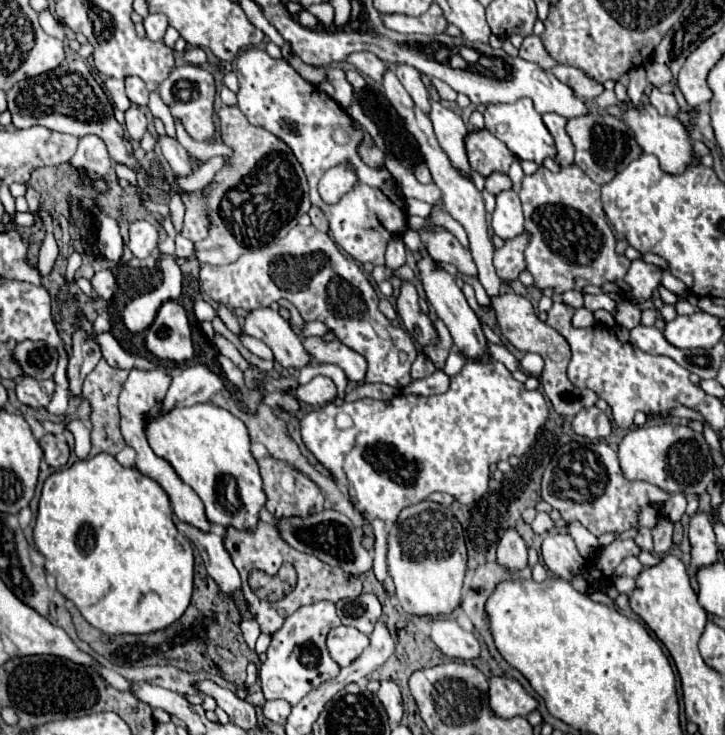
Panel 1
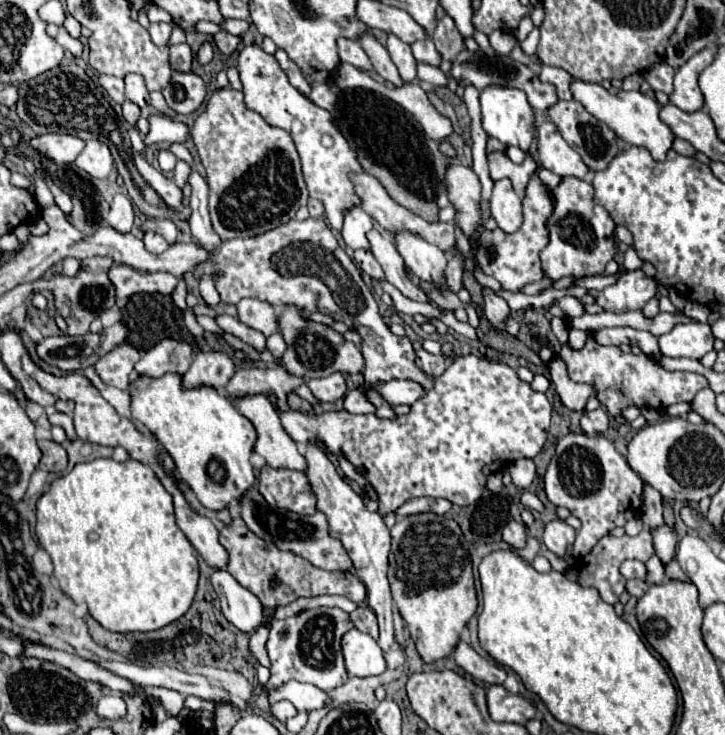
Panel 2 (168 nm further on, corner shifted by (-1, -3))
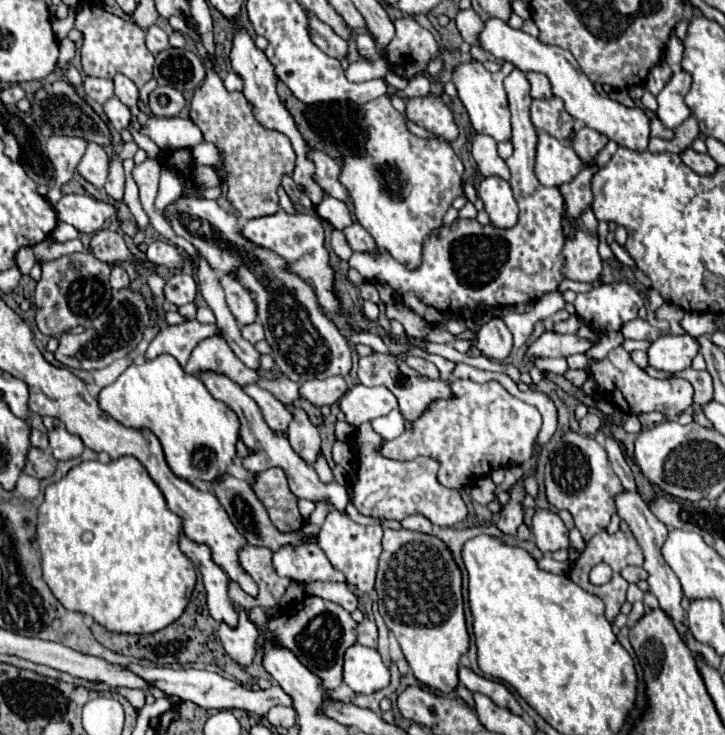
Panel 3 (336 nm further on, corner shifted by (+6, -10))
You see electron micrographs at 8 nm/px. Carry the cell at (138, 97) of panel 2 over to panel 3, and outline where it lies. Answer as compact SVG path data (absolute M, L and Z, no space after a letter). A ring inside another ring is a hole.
M117 74L113 78L113 84L115 84L115 96L125 106L129 106L129 108L137 106L137 102L139 102L139 90L137 90L137 86L125 74Z

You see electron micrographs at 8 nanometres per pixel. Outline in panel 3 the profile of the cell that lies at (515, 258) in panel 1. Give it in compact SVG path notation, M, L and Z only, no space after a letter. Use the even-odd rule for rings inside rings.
M511 70L505 76L505 92L509 98L509 110L511 110L511 126L513 126L513 154L505 160L511 170L511 188L515 194L515 200L519 204L519 220L513 228L497 228L493 224L479 224L477 220L465 220L457 218L453 224L445 224L429 234L429 238L423 242L423 258L421 264L415 270L405 268L405 264L397 262L389 252L377 250L377 252L353 252L349 258L349 266L359 270L359 274L367 282L385 282L393 288L397 302L411 308L415 314L419 314L427 324L441 324L449 318L463 318L465 312L469 314L483 314L487 308L501 308L501 306L517 306L525 304L529 300L539 300L543 294L557 290L563 276L563 256L561 250L565 246L565 232L563 232L563 212L565 212L565 200L559 192L559 188L545 188L539 184L533 164L535 164L535 146L537 146L537 130L533 128L531 116L529 116L529 82L525 72Z

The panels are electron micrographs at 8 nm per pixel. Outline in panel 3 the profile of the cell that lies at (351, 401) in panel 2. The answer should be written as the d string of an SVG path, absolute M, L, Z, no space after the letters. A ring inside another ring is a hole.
M357 384L345 392L345 396L339 402L339 408L343 410L345 420L351 426L359 426L363 422L371 422L395 410L397 398L387 388L381 388L381 386L369 388L369 386Z

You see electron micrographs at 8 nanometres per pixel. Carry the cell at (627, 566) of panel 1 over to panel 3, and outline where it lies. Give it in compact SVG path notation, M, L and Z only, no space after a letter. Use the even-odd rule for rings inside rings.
M627 566L621 570L621 576L627 580L627 582L639 582L639 580L647 580L647 572L645 568L639 568L639 566Z

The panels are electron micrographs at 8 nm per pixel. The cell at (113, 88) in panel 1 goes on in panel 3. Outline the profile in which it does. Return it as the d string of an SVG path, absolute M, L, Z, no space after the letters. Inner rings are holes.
M87 76L83 80L83 88L99 104L103 104L107 98L113 96L113 82L105 80L105 78L89 78Z

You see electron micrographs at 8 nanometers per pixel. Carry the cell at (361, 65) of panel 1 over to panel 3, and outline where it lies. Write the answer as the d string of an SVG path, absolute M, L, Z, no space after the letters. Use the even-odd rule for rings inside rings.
M305 10L305 14L307 14L307 20L309 20L309 36L311 36L311 40L327 56L333 56L337 60L341 60L343 56L347 56L347 42L341 36L337 36L333 32L333 28L329 28L321 20L317 20L317 16L313 16L313 12Z

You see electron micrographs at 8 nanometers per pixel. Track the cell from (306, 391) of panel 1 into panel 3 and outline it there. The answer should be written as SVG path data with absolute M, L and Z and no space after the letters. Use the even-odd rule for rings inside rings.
M331 376L325 380L309 380L301 384L299 392L301 398L307 398L315 406L331 406L347 392L347 382L341 376Z

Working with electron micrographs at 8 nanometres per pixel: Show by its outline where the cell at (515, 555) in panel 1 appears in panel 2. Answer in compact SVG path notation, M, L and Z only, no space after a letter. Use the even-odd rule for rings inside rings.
M510 521L504 527L504 541L514 549L524 549L526 547L526 529L520 523Z

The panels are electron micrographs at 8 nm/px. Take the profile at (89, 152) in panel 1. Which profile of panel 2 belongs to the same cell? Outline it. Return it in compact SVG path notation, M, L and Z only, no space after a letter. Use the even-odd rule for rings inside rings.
M92 139L86 143L84 151L76 159L76 165L96 179L106 179L114 169L114 161L108 145L104 145L98 139Z

